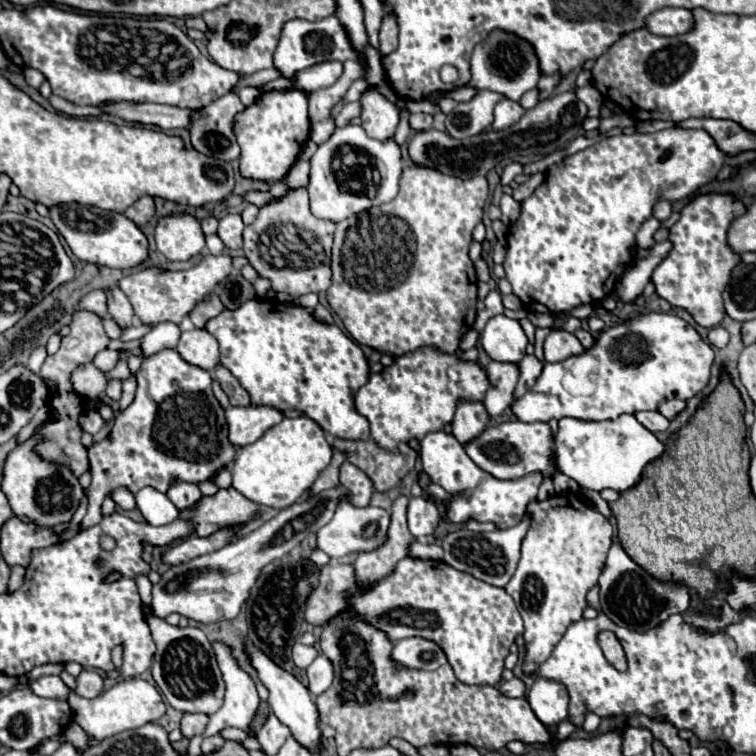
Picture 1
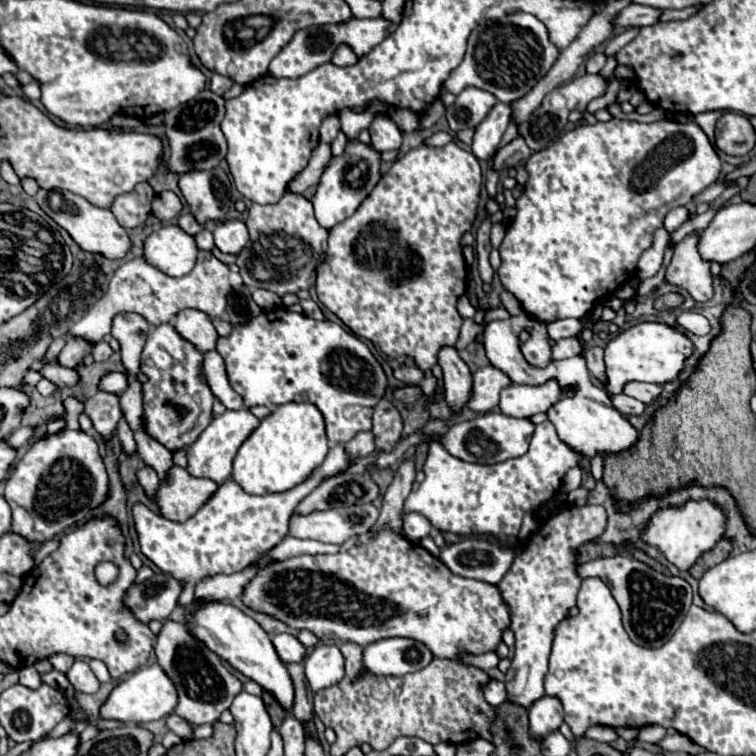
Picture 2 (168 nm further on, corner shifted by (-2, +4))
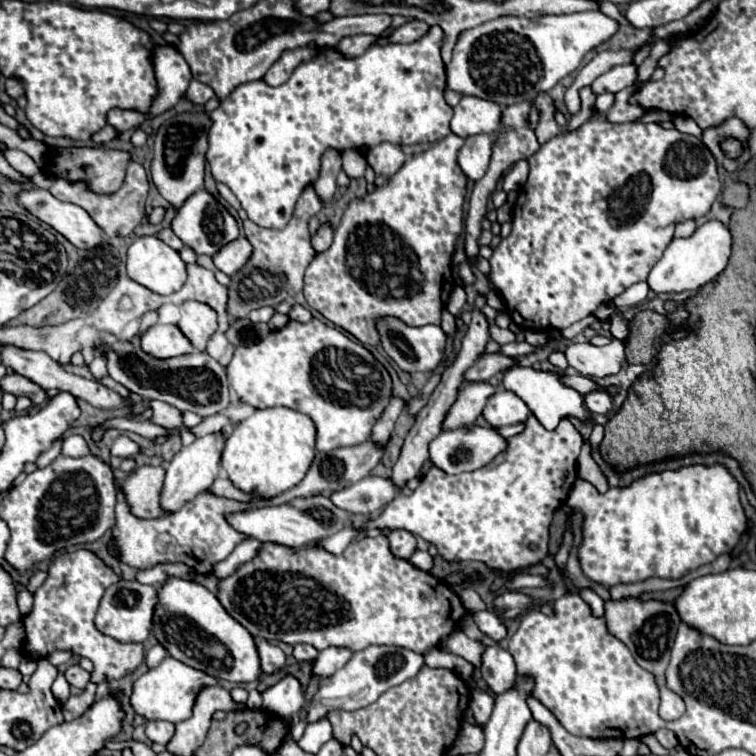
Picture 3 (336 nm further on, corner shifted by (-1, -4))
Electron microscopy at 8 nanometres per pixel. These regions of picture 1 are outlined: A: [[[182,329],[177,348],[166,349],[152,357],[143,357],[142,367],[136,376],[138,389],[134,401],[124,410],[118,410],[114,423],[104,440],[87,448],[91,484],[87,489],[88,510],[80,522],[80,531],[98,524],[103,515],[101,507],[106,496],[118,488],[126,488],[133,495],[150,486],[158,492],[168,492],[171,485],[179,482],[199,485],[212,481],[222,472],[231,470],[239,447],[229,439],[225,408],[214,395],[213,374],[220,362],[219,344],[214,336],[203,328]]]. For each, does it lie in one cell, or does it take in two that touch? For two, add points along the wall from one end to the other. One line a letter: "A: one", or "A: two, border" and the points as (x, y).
A: two, border (175, 348), (186, 361), (212, 374)

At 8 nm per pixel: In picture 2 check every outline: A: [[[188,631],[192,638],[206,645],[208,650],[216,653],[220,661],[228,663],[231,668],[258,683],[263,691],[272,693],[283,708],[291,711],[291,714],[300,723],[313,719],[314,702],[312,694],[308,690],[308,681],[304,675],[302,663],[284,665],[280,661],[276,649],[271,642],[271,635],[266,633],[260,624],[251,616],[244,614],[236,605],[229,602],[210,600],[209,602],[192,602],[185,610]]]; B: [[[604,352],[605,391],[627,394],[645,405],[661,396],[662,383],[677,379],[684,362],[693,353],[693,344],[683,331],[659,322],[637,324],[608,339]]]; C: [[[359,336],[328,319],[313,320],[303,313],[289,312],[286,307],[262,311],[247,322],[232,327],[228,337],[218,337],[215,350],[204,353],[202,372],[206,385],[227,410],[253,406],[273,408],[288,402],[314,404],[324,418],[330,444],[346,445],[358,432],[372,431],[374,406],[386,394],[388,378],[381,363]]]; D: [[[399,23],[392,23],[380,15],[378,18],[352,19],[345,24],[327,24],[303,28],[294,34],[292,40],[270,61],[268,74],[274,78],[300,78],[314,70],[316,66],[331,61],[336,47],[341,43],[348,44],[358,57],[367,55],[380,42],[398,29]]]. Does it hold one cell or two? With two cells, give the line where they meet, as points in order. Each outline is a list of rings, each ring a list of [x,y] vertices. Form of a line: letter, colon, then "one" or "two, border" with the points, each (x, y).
A: two, border (287, 665), (287, 673), (293, 686), (291, 710)
B: two, border (659, 385), (653, 382), (641, 382), (631, 379), (622, 386), (623, 392)
C: two, border (216, 349), (223, 359), (227, 379), (231, 387), (242, 398), (243, 404), (246, 407)
D: one

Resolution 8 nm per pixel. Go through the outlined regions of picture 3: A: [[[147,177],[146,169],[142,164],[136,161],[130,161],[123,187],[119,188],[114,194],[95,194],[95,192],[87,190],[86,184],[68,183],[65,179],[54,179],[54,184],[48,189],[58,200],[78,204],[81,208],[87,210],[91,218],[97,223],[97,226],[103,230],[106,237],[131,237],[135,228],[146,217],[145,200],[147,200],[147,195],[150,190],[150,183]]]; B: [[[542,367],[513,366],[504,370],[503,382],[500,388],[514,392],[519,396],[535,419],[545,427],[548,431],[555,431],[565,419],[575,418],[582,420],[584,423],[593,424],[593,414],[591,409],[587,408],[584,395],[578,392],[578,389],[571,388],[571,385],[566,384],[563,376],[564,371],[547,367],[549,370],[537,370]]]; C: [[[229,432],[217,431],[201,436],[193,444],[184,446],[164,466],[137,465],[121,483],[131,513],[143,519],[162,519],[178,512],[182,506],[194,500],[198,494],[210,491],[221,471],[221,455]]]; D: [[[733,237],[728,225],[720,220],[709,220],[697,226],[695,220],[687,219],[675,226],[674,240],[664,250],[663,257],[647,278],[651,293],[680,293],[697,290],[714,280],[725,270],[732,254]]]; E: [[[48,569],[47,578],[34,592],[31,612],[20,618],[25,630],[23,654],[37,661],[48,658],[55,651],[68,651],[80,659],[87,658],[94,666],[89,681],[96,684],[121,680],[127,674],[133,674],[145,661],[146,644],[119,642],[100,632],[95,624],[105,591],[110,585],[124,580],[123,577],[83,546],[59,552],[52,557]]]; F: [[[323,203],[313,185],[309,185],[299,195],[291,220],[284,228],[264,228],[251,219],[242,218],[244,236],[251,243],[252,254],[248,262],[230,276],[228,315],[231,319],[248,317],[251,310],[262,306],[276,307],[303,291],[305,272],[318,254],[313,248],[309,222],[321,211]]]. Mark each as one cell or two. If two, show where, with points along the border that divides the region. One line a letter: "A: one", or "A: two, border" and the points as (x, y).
A: one
B: one
C: two, border (164, 466), (165, 475), (160, 499), (161, 505), (169, 513)
D: two, border (698, 226), (688, 236), (674, 238)
E: one
F: one

